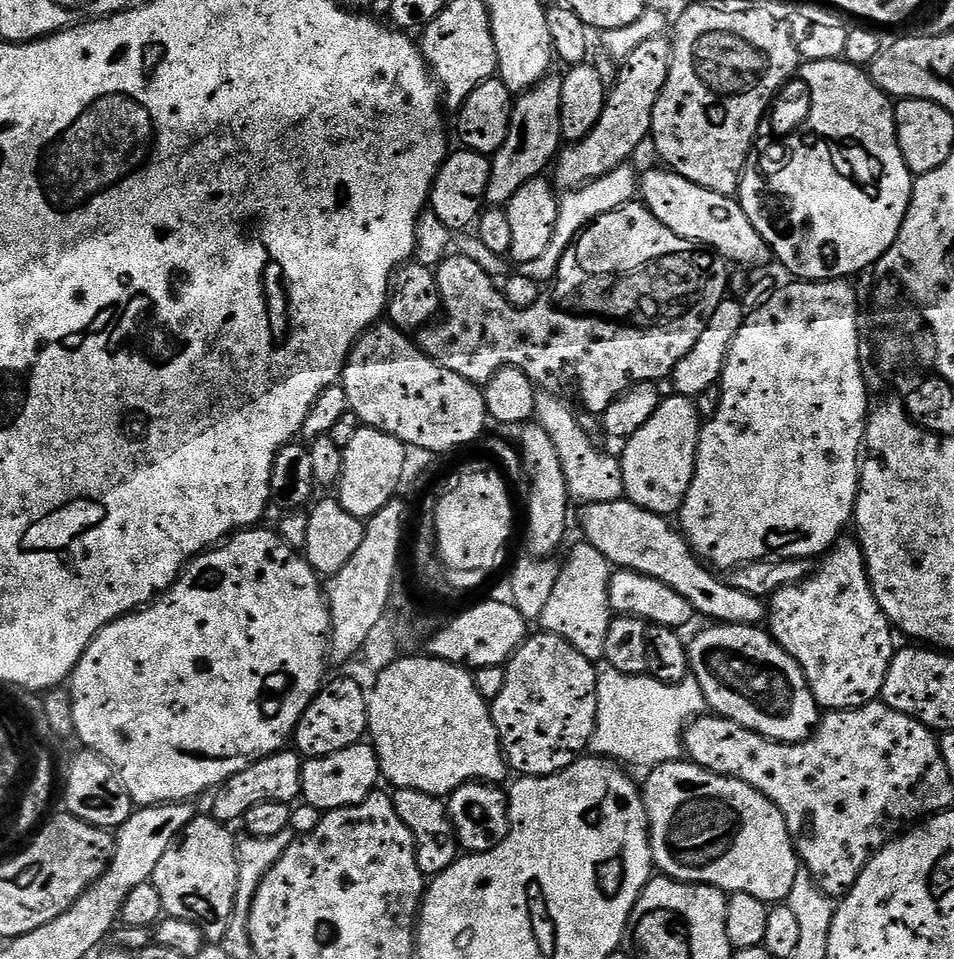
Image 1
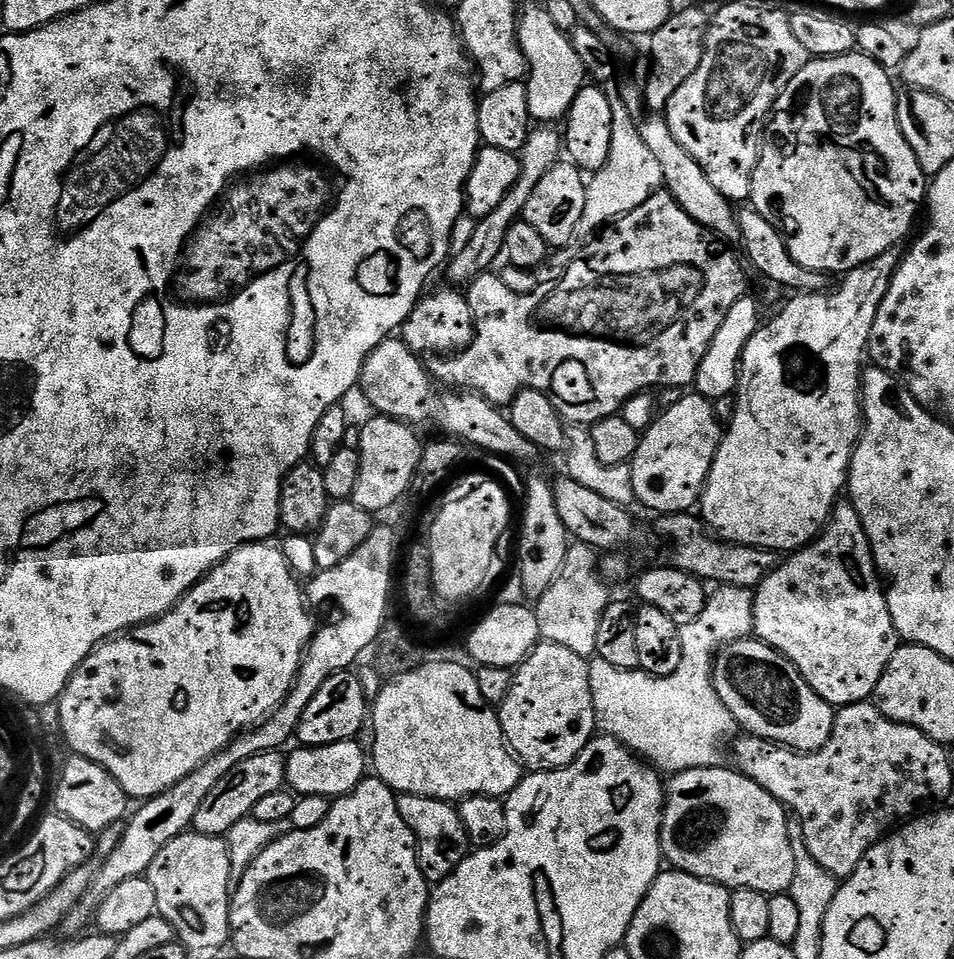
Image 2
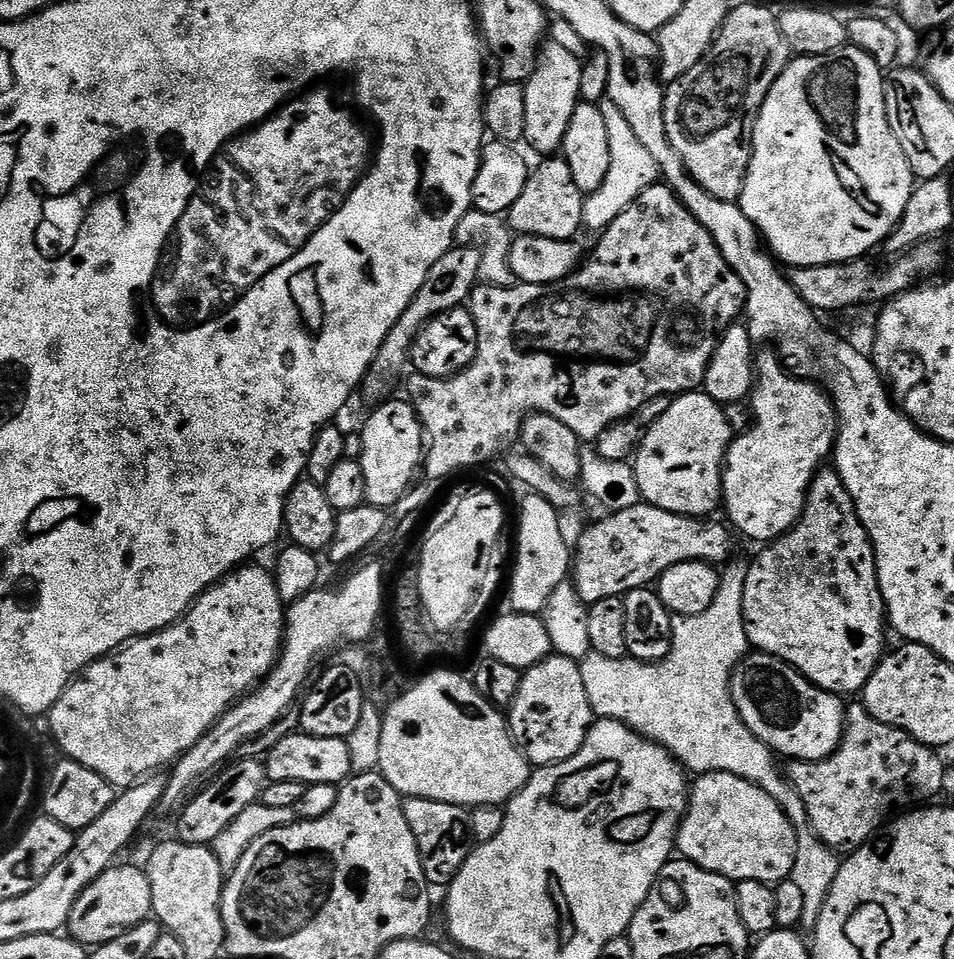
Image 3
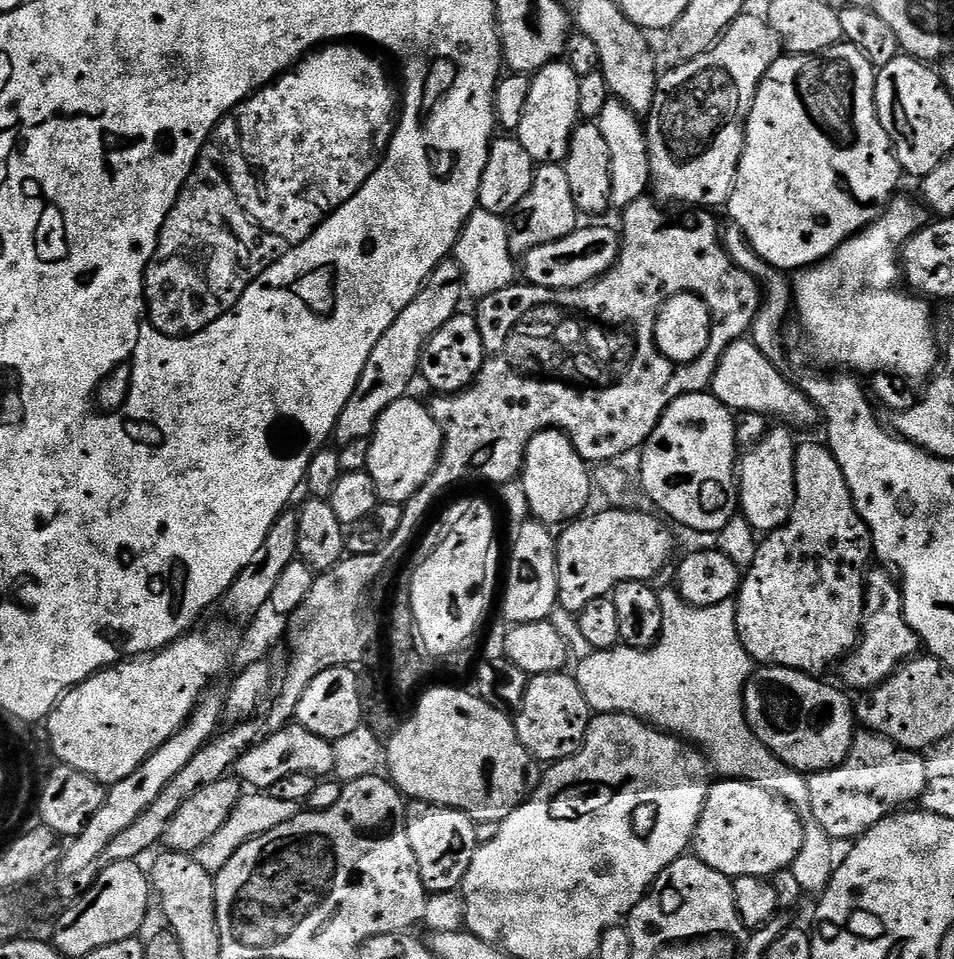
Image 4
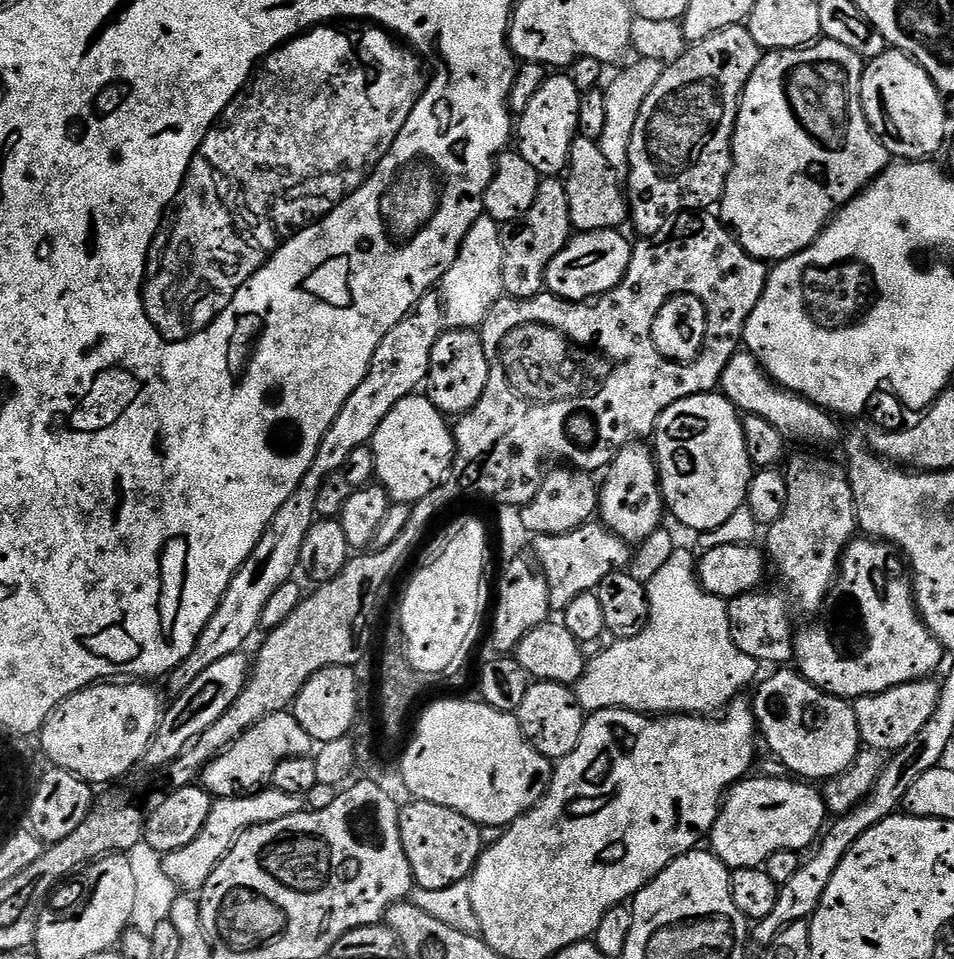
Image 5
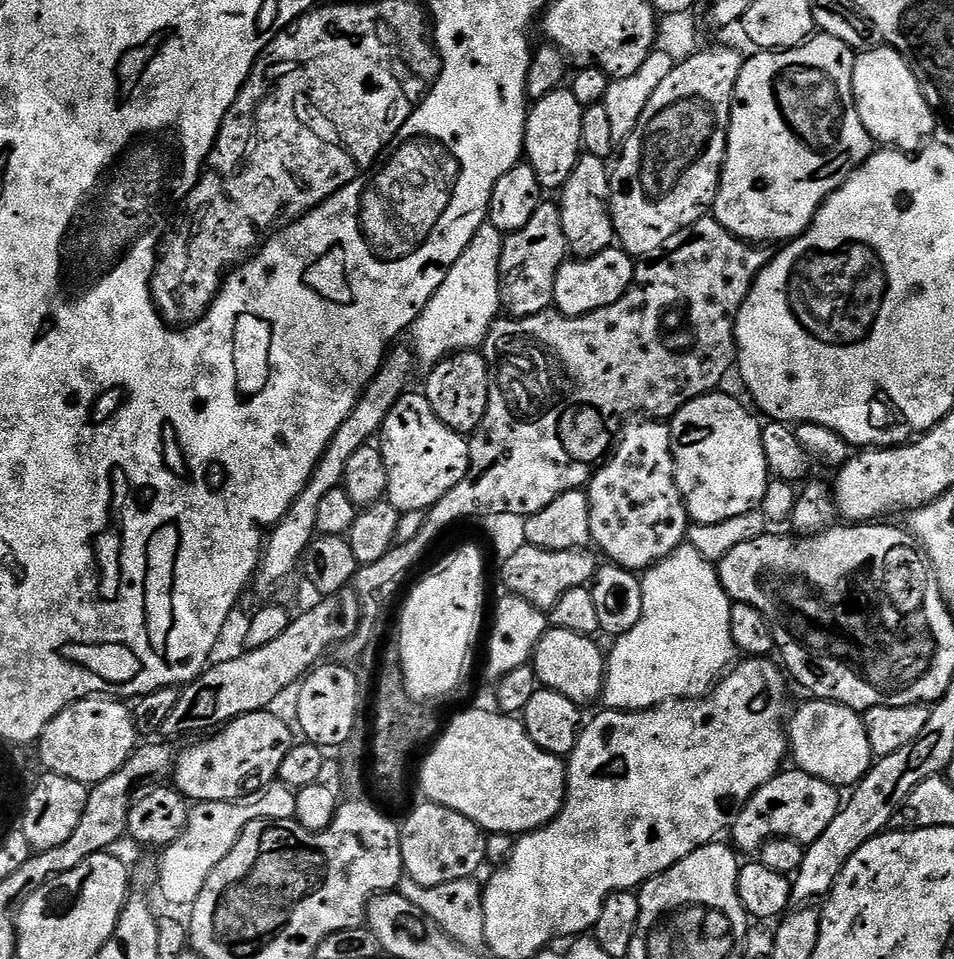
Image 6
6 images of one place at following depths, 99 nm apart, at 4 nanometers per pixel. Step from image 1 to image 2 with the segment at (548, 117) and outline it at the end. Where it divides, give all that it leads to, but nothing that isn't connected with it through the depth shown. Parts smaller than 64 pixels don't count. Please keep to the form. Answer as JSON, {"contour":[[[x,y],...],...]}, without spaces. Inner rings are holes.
{"contour":[[[536,126],[529,131],[527,141],[520,151],[521,162],[518,182],[509,190],[506,198],[502,198],[500,205],[489,216],[483,217],[473,227],[472,235],[464,241],[462,247],[457,251],[461,252],[457,256],[455,253],[447,261],[446,269],[448,268],[448,276],[453,280],[449,281],[453,285],[467,285],[474,277],[479,276],[480,273],[489,271],[493,267],[492,263],[499,256],[501,259],[502,253],[505,251],[509,229],[515,224],[521,213],[523,213],[524,206],[530,198],[534,186],[538,186],[538,182],[542,180],[543,174],[548,173],[561,157],[562,136],[559,131],[555,132],[552,128],[555,127]]]}

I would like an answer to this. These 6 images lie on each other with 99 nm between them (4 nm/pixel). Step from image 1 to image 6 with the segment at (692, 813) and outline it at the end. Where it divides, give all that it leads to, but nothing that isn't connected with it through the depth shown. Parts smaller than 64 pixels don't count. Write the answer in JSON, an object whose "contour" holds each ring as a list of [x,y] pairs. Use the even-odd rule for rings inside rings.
{"contour":[[[799,770],[784,771],[777,771],[775,778],[763,784],[735,813],[730,824],[731,843],[741,853],[759,853],[764,841],[777,836],[797,840],[805,846],[813,844],[822,838],[822,830],[826,830],[826,826],[830,826],[830,822],[834,822],[840,813],[842,796],[835,784]]]}

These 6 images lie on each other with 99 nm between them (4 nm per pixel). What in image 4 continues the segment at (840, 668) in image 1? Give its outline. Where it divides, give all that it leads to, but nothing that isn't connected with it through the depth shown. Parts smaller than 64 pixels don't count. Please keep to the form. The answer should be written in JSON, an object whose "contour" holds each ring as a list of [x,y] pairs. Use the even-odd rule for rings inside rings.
{"contour":[[[797,443],[796,457],[794,458],[794,486],[796,497],[794,506],[790,510],[790,518],[782,527],[767,533],[757,543],[754,562],[748,565],[740,582],[740,591],[736,593],[737,636],[745,647],[746,654],[760,666],[775,666],[778,668],[793,668],[796,672],[806,672],[809,676],[823,677],[824,671],[833,664],[839,665],[844,657],[856,646],[860,638],[860,629],[864,623],[864,590],[866,587],[866,573],[869,571],[868,559],[873,559],[872,535],[868,532],[866,522],[858,513],[852,501],[850,486],[846,486],[846,474],[842,474],[842,466],[834,458],[827,443],[803,444]]]}

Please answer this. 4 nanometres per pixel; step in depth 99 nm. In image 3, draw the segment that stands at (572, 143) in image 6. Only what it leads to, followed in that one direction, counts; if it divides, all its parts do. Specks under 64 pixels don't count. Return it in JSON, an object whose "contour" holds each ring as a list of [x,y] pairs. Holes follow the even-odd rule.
{"contour":[[[548,42],[540,49],[536,69],[524,84],[526,94],[526,130],[524,140],[540,154],[556,154],[564,147],[566,130],[574,110],[581,103],[580,83],[582,82],[581,57],[570,54],[563,46]]]}

